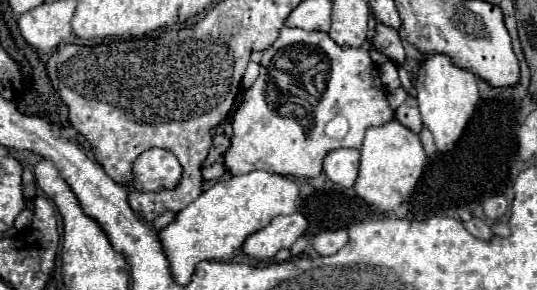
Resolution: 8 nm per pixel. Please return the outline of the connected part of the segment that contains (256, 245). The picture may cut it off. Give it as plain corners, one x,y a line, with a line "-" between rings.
302,213
294,215
280,215
268,227
252,233
244,245
242,253
254,259
272,259
280,249
292,247
292,243
306,231
308,221

